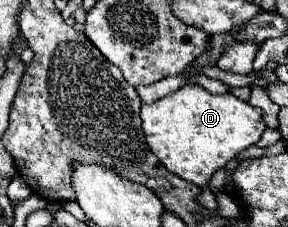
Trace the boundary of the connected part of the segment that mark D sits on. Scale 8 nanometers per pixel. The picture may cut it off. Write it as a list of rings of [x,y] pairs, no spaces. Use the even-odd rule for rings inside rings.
[[[184,85],[152,105],[142,105],[142,129],[150,151],[160,159],[160,163],[180,179],[202,187],[198,202],[215,211],[217,200],[208,188],[210,177],[238,153],[254,145],[264,133],[266,123],[258,109],[232,93],[212,95],[202,87]]]

